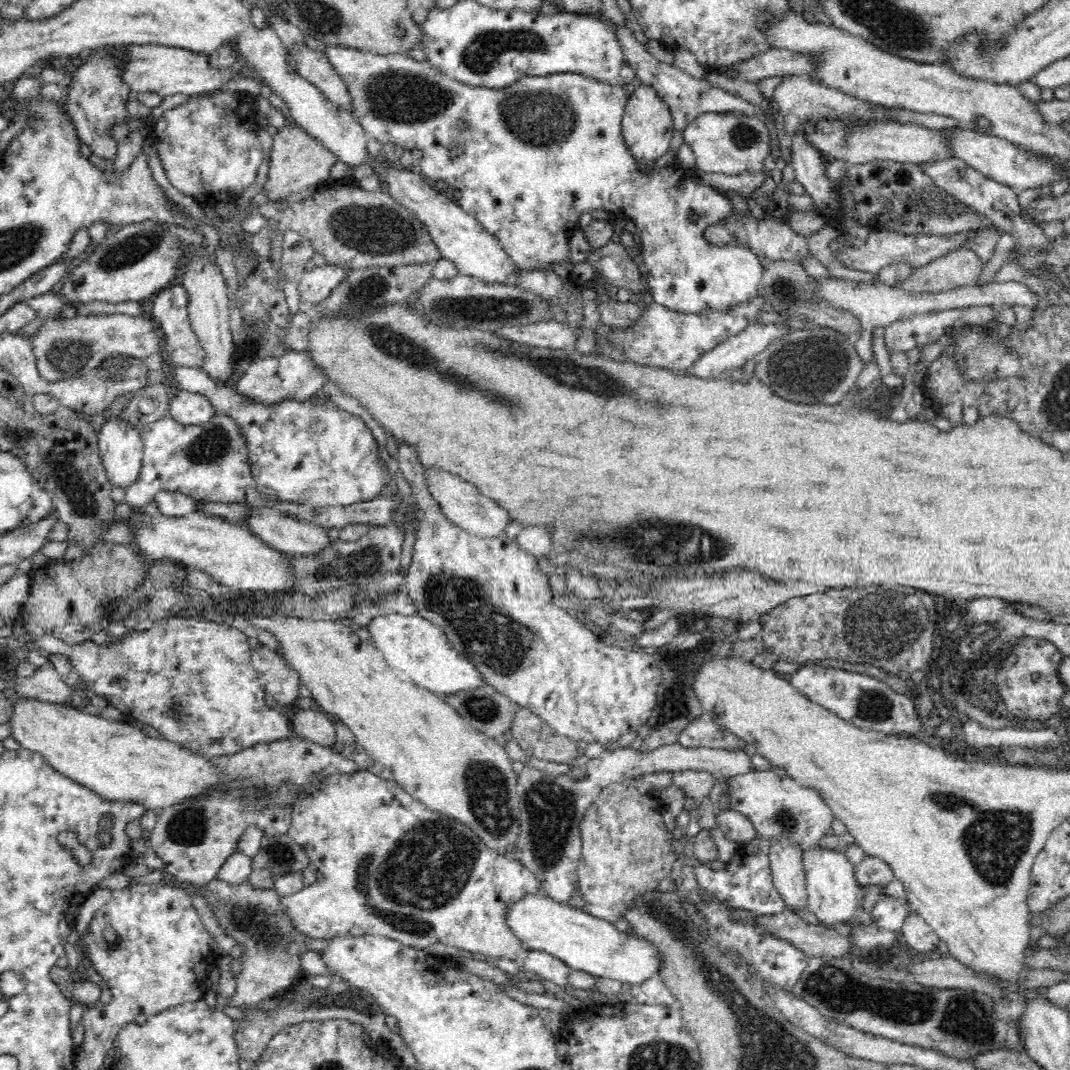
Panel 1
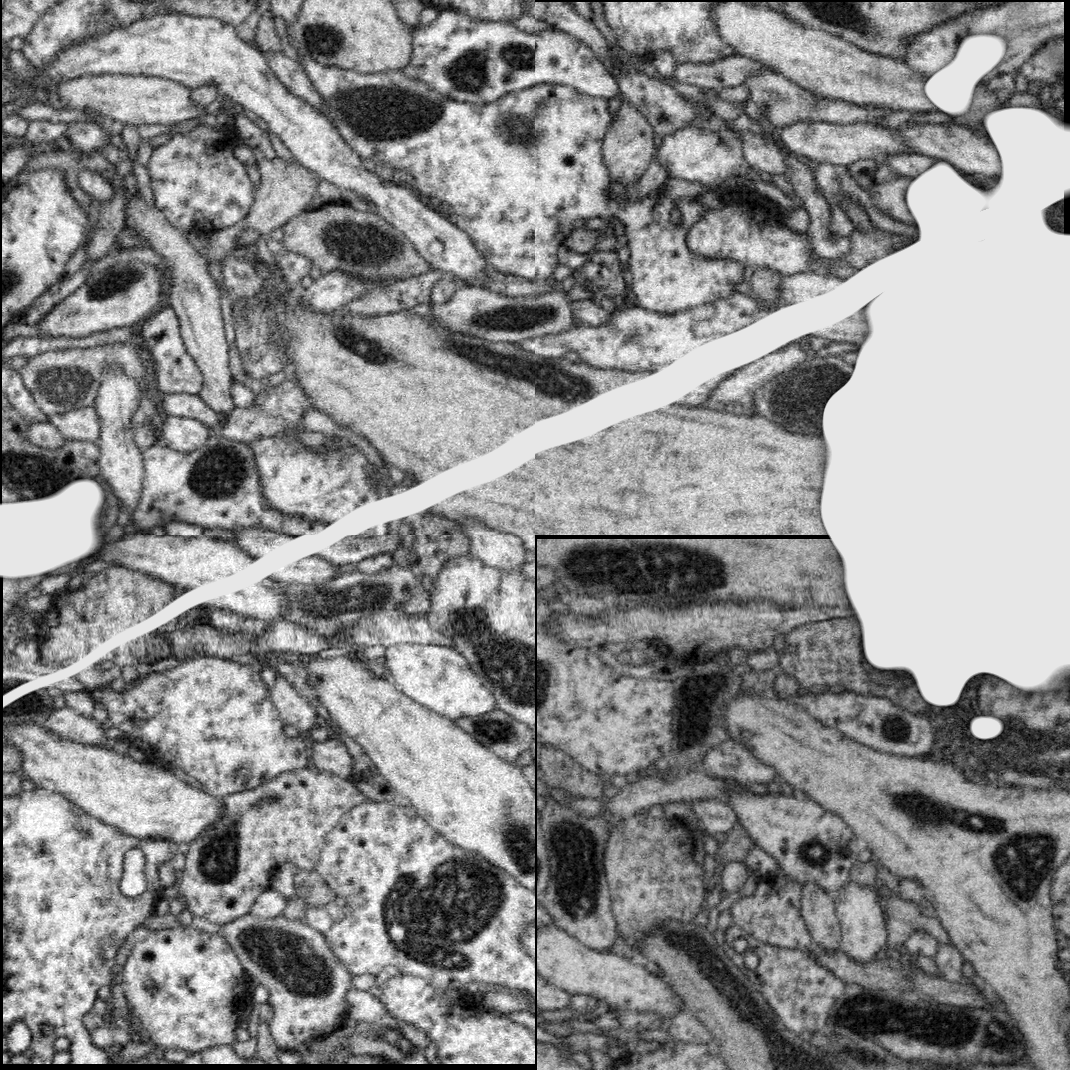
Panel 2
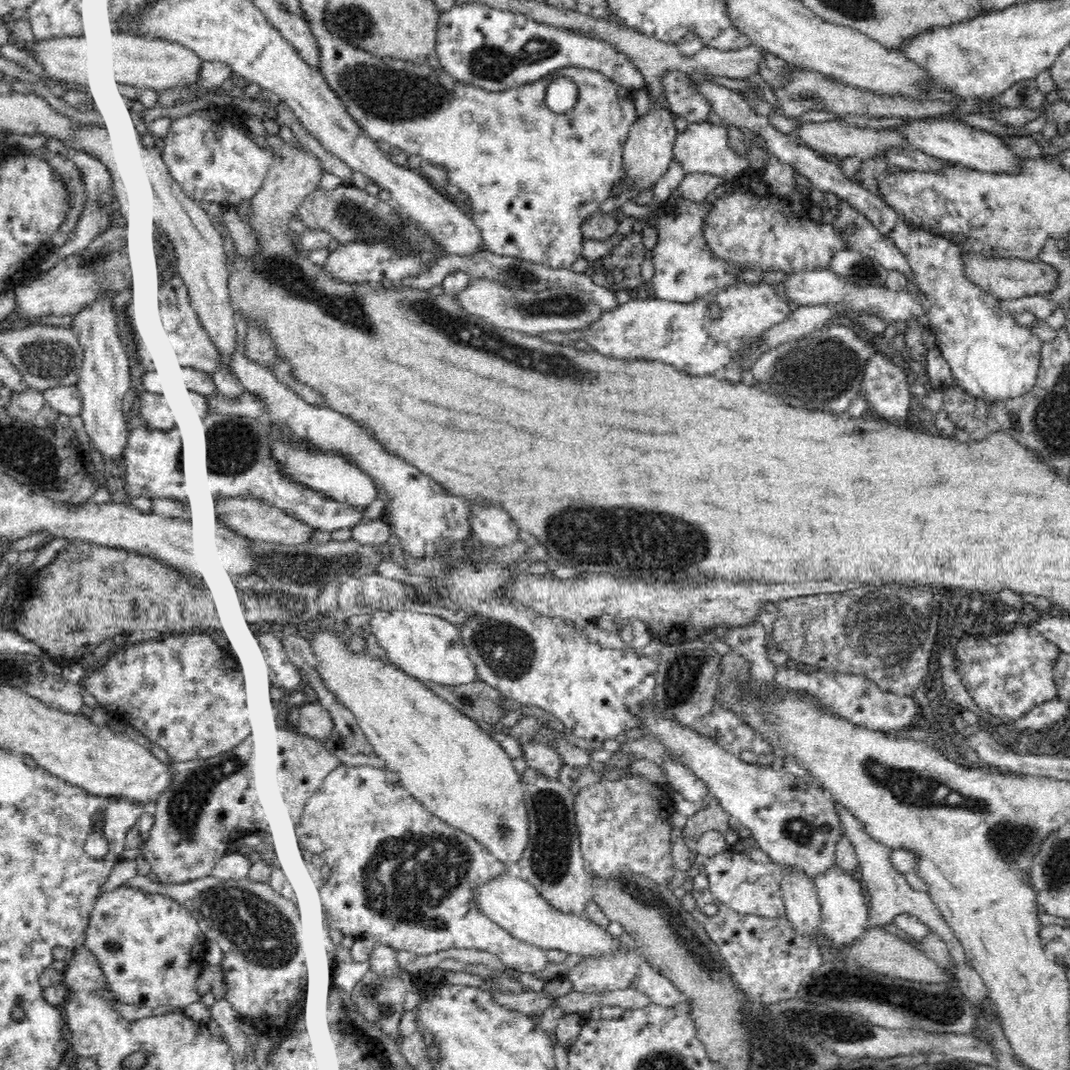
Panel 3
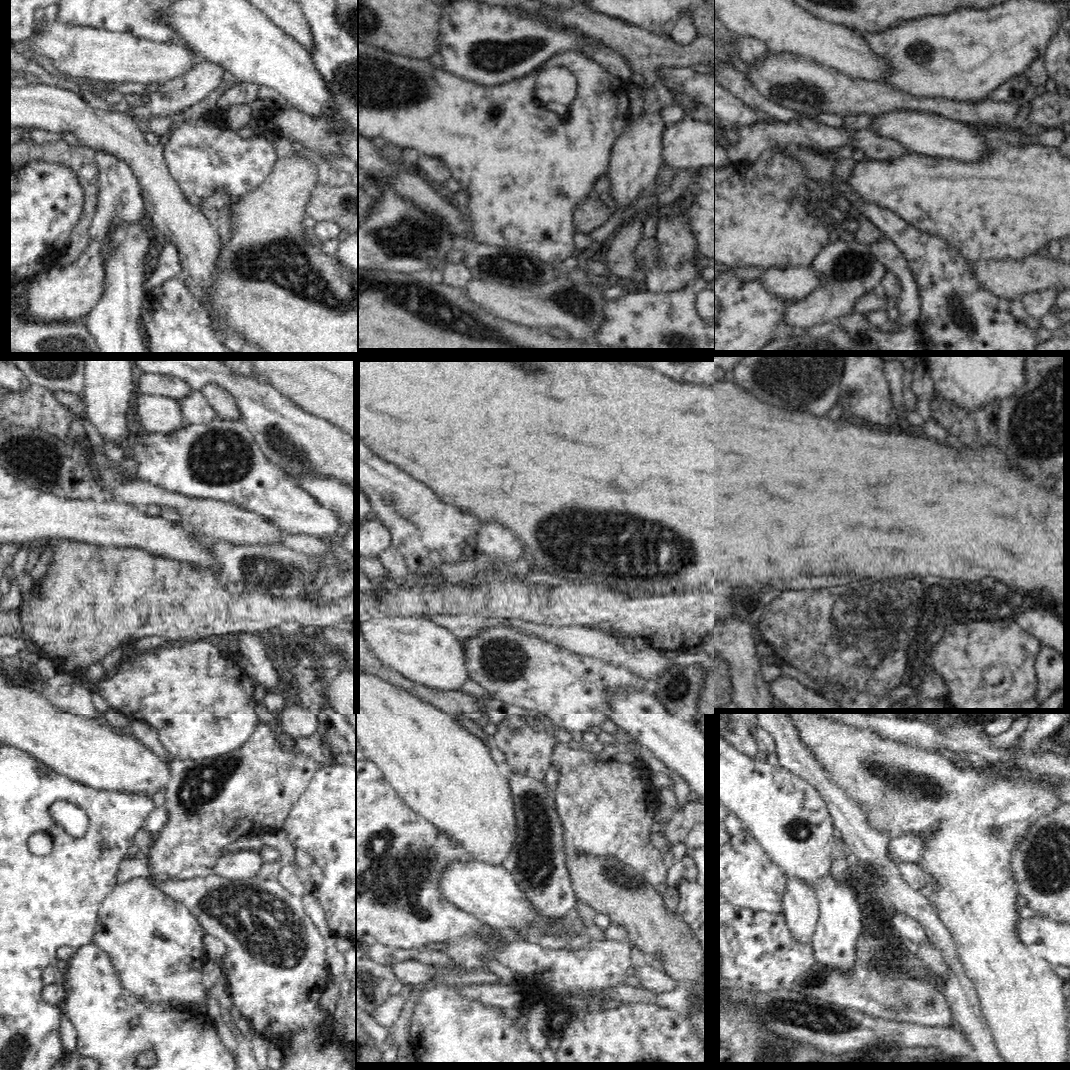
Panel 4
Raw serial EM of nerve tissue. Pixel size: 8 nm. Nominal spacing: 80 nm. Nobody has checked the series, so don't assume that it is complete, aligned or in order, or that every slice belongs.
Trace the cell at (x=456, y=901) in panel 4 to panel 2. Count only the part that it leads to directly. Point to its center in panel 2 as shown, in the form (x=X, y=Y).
(x=623, y=984)

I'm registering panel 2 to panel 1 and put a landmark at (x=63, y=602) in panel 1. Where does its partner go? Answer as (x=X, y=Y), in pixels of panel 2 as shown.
(x=76, y=632)

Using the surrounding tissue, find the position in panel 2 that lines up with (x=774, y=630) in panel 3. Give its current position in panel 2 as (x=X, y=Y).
(x=785, y=656)

